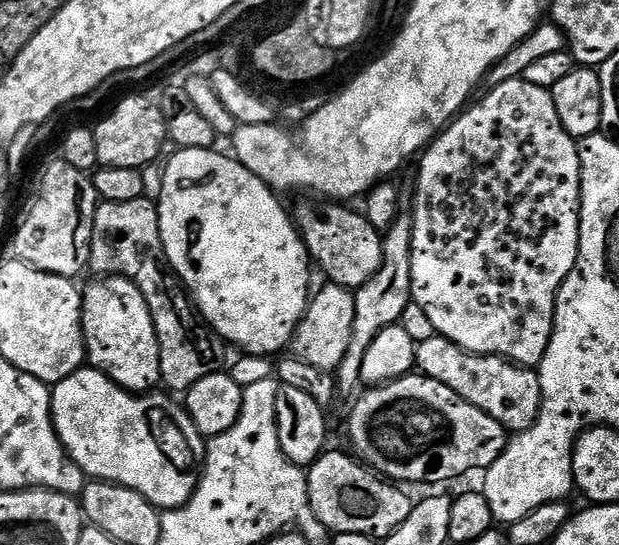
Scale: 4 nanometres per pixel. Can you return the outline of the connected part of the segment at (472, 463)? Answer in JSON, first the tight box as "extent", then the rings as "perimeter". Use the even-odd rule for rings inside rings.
{"extent":[348,372,509,483],"perimeter":[[[419,372],[406,374],[402,378],[396,378],[392,382],[385,382],[382,386],[373,386],[365,389],[365,391],[365,394],[353,404],[352,415],[348,418],[348,434],[352,437],[353,446],[351,449],[354,451],[355,457],[363,465],[371,468],[375,473],[383,476],[385,479],[391,480],[393,483],[448,482],[451,478],[460,478],[463,474],[470,473],[471,470],[483,472],[487,470],[490,464],[494,464],[494,460],[498,460],[498,456],[502,456],[502,452],[509,444],[509,431],[505,430],[502,424],[498,424],[498,420],[494,420],[494,416],[486,416],[486,412],[482,412],[482,408],[474,408],[474,404],[462,400],[462,396],[458,396],[453,390],[446,388],[446,384],[442,384],[433,378],[425,378]]]}

